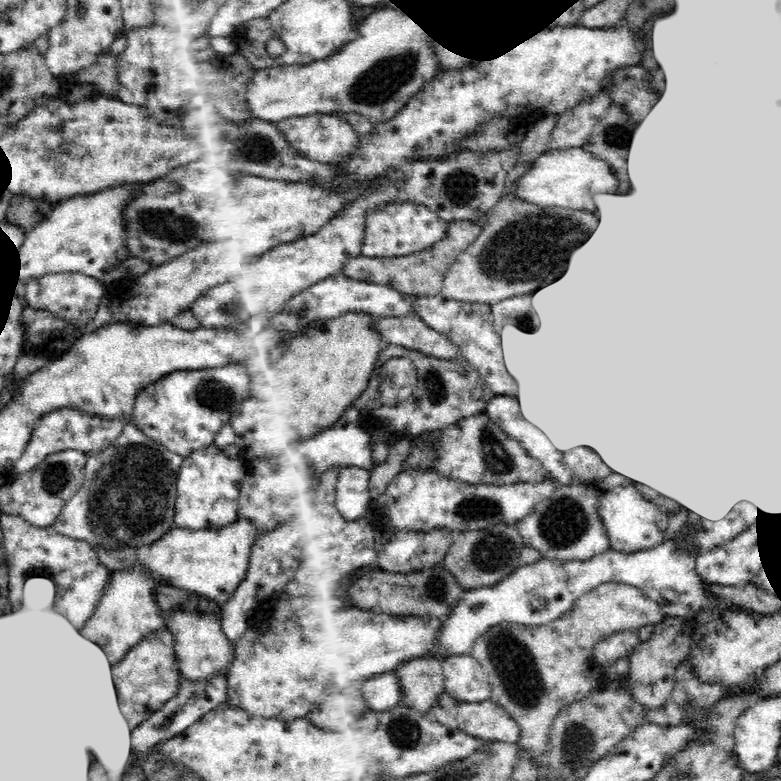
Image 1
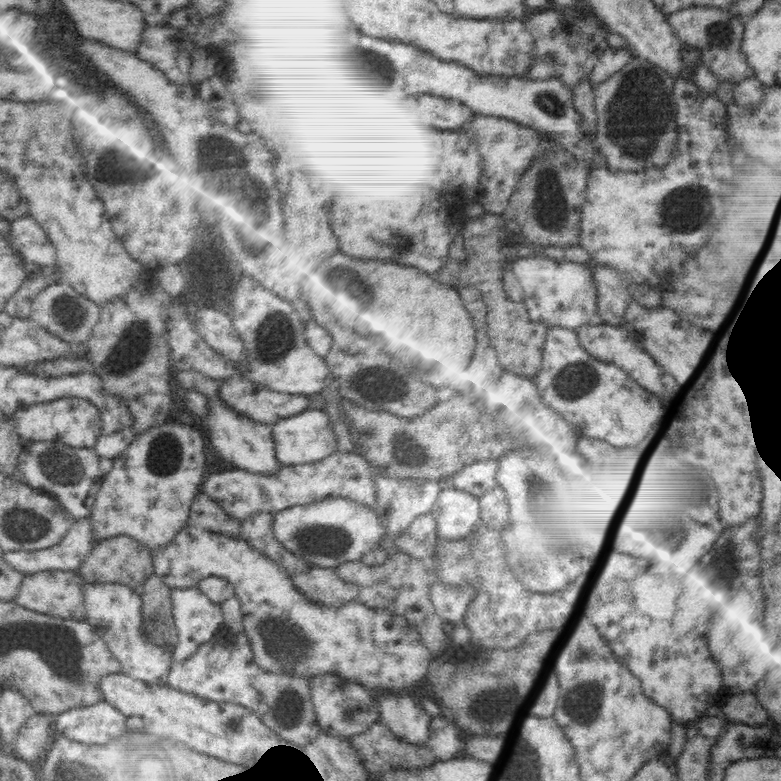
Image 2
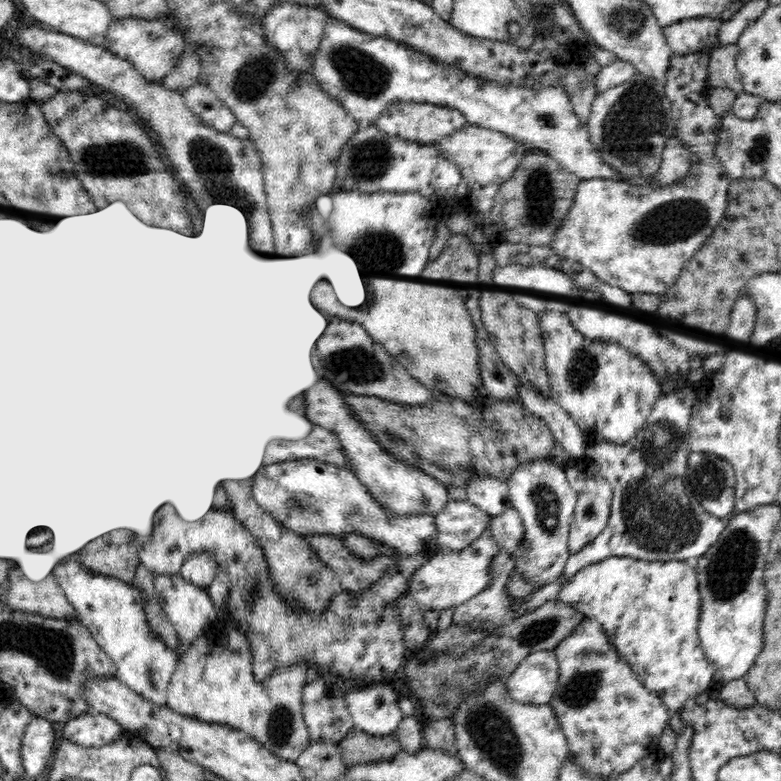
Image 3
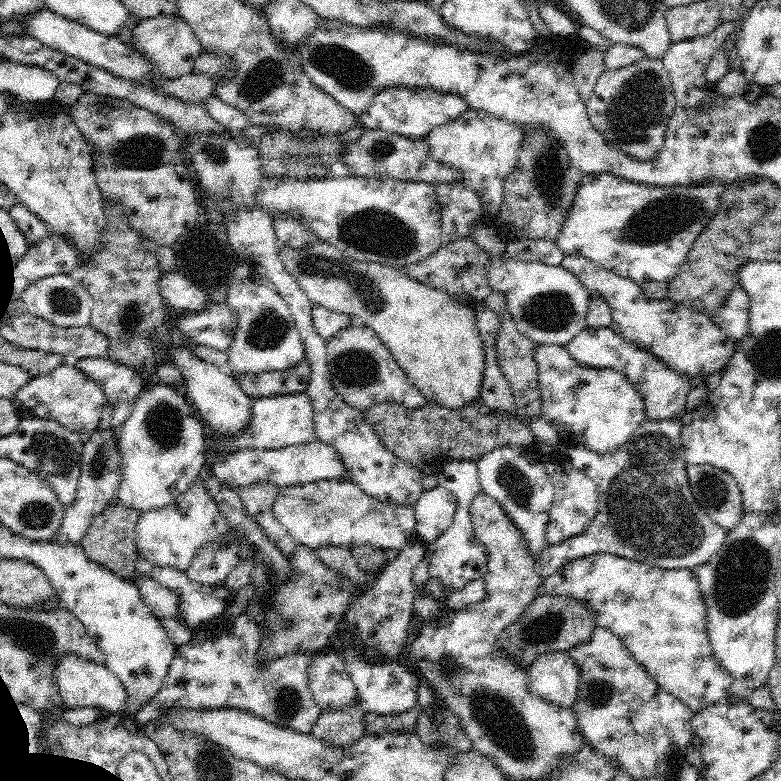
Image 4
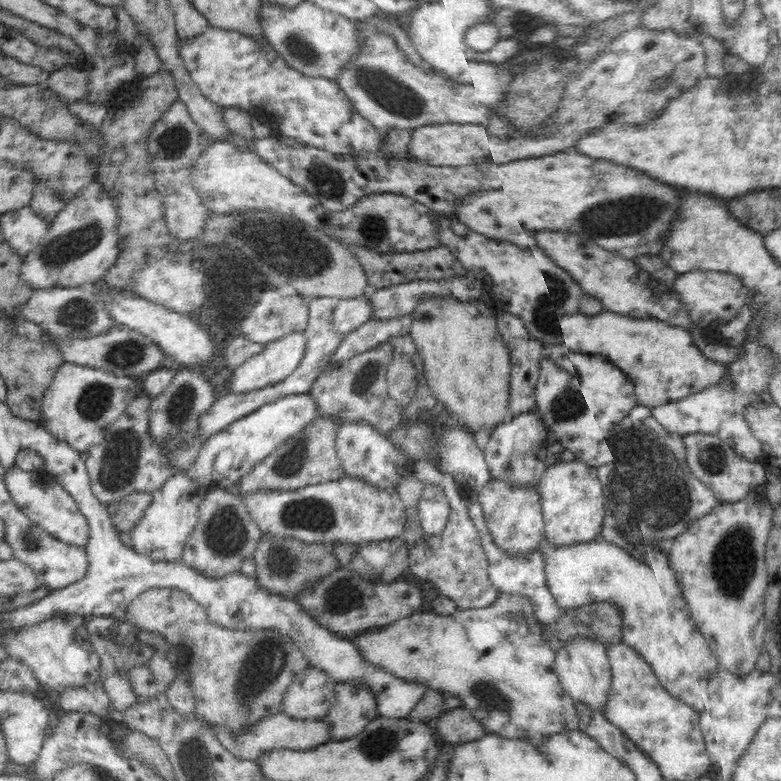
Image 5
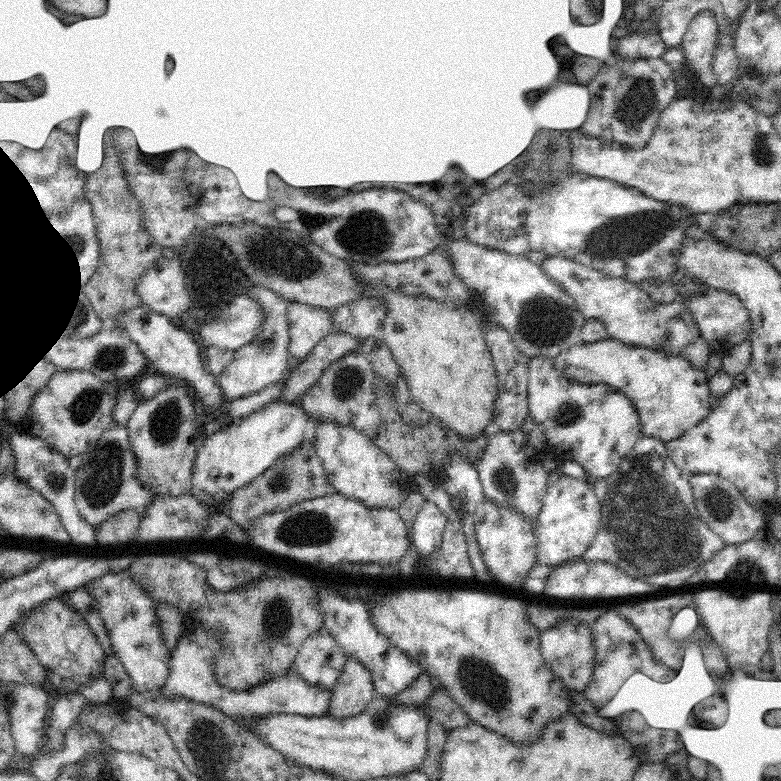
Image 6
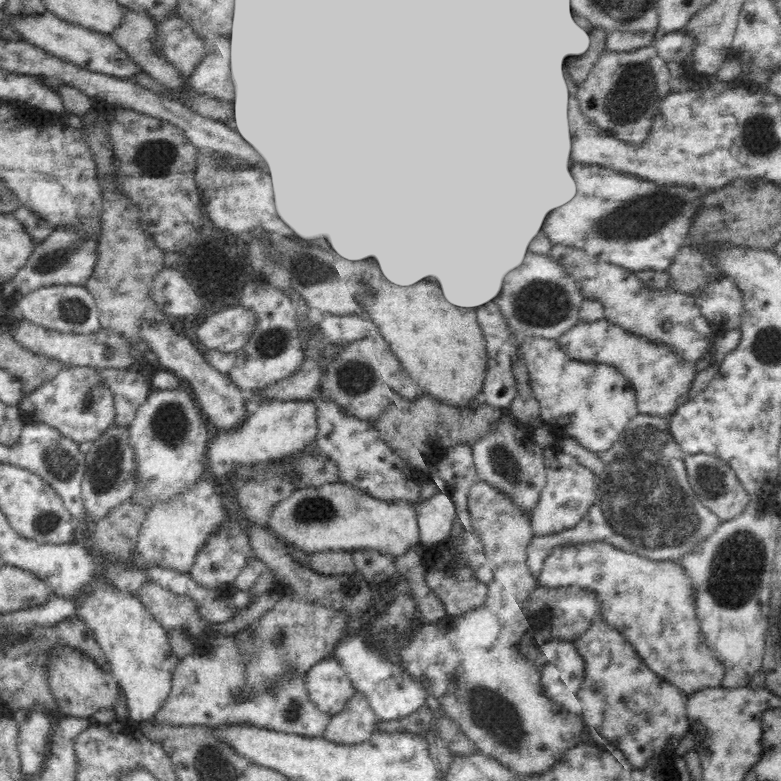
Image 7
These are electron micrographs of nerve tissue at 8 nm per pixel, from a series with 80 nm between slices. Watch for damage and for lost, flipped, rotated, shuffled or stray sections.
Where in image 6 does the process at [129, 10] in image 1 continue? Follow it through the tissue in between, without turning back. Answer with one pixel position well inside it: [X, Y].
[644, 46]

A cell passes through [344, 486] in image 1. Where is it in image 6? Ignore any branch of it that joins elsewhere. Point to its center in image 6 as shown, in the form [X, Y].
[428, 532]

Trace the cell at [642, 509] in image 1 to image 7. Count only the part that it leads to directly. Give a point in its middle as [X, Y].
[173, 533]

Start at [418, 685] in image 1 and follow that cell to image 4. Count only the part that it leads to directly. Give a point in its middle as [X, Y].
[341, 729]

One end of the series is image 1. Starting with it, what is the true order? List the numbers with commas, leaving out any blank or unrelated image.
1, 5, 6, 7, 4, 3, 2

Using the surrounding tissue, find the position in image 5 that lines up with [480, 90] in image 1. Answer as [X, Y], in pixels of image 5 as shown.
[294, 88]

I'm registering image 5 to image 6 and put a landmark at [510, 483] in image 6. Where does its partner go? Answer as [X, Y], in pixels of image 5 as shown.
[514, 473]

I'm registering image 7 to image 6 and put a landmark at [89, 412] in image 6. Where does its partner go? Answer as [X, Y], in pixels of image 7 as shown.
[95, 404]

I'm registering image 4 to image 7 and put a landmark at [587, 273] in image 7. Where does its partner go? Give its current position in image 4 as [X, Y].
[592, 281]

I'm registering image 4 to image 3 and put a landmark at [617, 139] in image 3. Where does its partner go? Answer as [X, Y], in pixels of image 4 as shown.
[622, 130]

